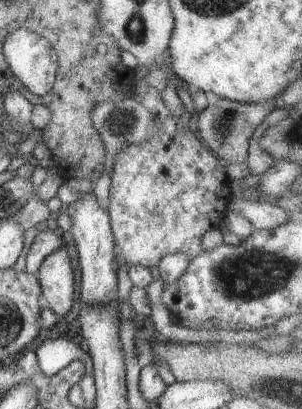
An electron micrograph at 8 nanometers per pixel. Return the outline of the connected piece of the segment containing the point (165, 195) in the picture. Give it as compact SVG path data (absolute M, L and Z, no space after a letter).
M141 79L140 81L134 82L133 93L135 99L138 99L143 106L146 106L148 110L155 115L159 126L157 127L157 132L149 140L146 140L141 144L125 147L122 151L117 153L113 164L113 171L110 173L111 186L109 188L110 203L108 212L111 219L111 228L115 239L116 249L118 249L118 255L116 255L117 267L120 262L126 262L129 267L132 264L140 264L151 268L153 265L158 265L160 260L168 254L172 255L182 252L184 255L193 258L200 252L204 251L200 246L201 238L206 231L218 229L222 221L224 221L231 198L231 186L229 185L230 180L228 179L226 172L223 170L222 161L217 158L198 138L198 135L194 130L194 126L192 126L192 129L189 129L188 131L180 131L180 129L176 127L176 120L178 117L174 117L170 114L170 111L166 108L166 105L162 102L161 92L153 87L150 87L146 80Z

